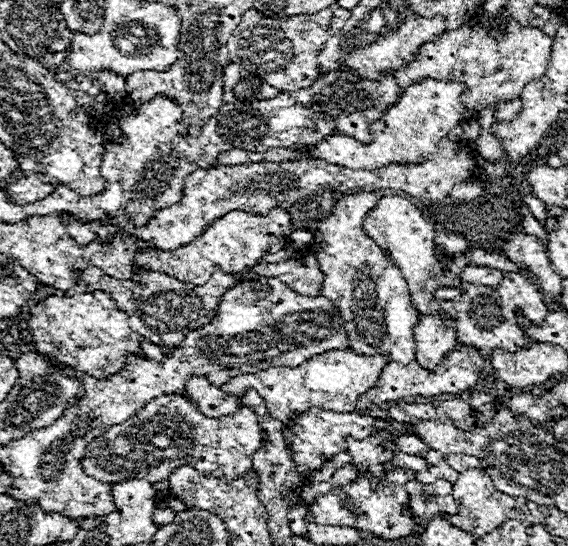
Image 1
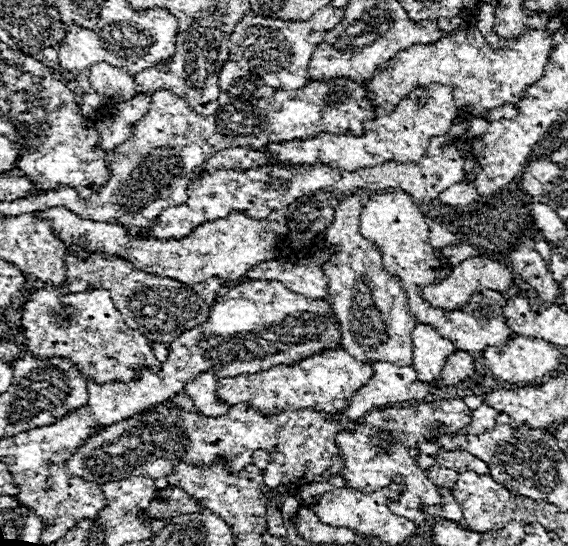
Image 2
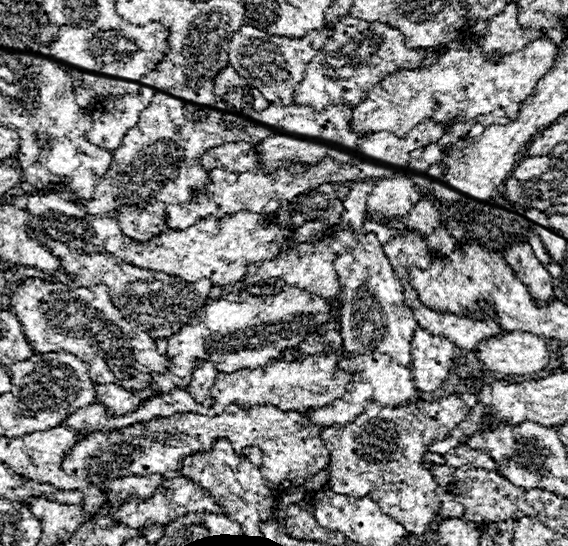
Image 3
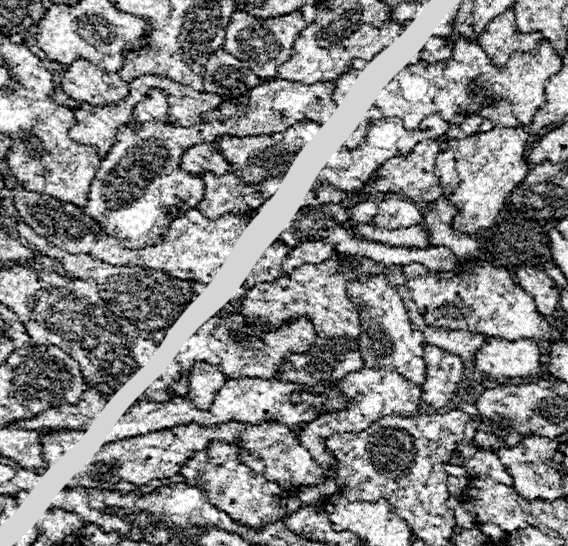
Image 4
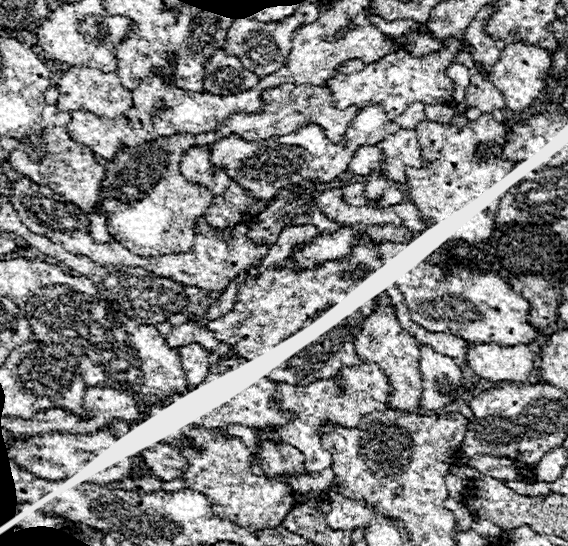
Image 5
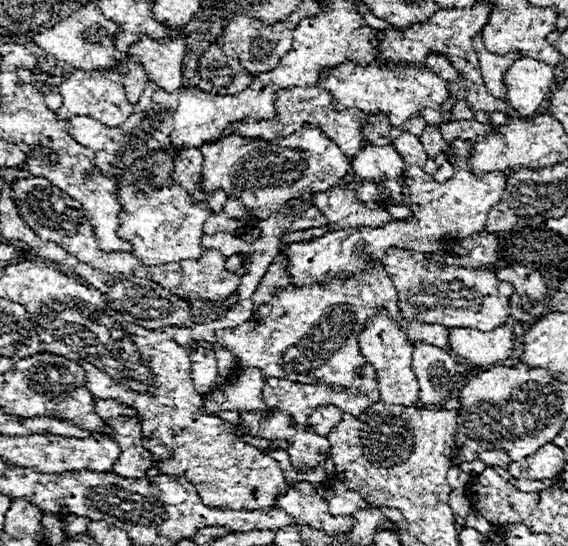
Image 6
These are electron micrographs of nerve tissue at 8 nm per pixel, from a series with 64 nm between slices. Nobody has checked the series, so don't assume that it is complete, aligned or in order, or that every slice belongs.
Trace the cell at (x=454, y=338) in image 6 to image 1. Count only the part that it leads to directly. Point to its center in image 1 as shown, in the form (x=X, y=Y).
(x=539, y=363)

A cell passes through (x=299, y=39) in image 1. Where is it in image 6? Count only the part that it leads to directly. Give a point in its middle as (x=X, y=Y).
(x=259, y=47)

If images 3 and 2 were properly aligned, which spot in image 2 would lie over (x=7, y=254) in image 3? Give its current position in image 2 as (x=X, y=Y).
(x=7, y=259)

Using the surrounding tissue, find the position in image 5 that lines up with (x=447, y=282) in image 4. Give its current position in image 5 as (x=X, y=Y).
(x=444, y=282)

